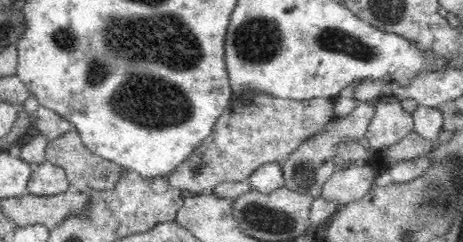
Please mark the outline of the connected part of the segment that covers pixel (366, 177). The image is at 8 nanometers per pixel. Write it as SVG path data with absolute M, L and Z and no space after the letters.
M369 163L339 167L331 174L331 178L328 178L327 182L323 184L321 196L327 200L338 202L339 206L349 204L350 202L357 202L357 200L361 200L371 190L375 178L373 168L371 168Z

